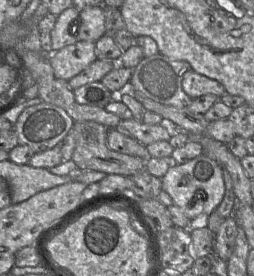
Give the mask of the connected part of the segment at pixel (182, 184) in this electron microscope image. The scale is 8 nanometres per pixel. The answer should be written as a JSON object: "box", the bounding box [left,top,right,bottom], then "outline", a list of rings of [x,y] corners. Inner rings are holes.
{"box":[161,153,225,220],"outline":[[[204,153],[170,168],[161,178],[161,182],[162,190],[190,220],[211,214],[221,203],[225,193],[222,167]]]}

